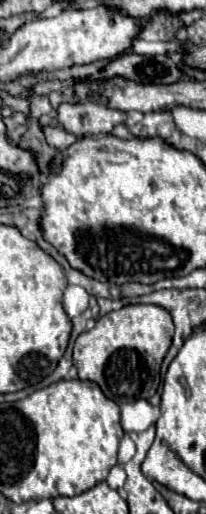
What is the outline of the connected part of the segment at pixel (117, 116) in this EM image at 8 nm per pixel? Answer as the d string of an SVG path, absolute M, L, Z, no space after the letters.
M62 102L56 110L60 126L74 136L102 136L110 134L116 124L124 122L124 112L108 108L102 102Z

